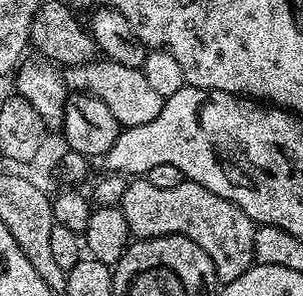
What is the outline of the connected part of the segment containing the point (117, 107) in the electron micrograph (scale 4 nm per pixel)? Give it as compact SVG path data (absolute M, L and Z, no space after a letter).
M94 59L85 65L75 65L68 70L67 85L70 90L89 93L97 97L107 107L111 107L111 115L122 127L151 123L159 111L163 111L165 97L149 82L148 72L135 67L123 67L123 63L115 63L104 59Z

